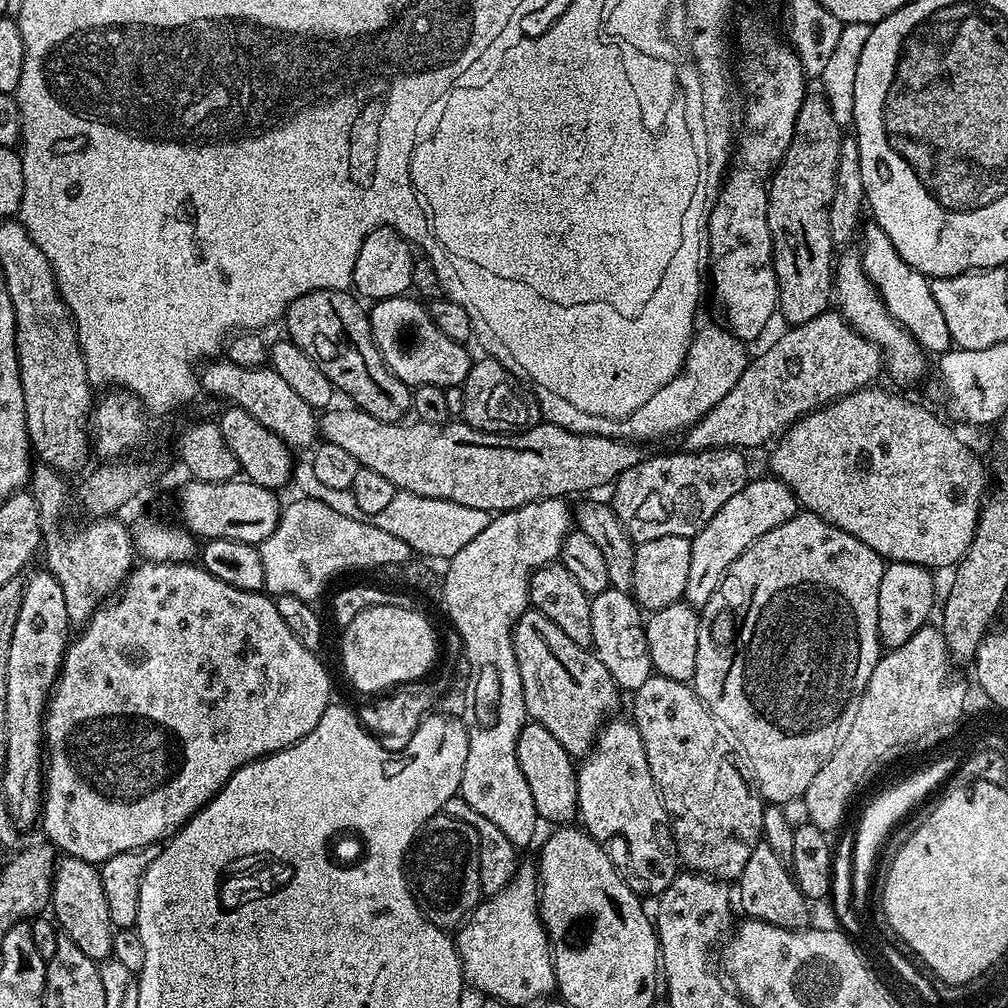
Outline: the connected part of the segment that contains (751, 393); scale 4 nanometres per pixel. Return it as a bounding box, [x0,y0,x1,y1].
[682,310,882,452]

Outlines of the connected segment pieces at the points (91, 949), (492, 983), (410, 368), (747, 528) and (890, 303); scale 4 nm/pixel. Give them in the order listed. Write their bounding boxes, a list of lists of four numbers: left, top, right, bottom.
[[50,855,114,962],[454,863,557,1006],[368,294,474,390],[684,478,798,610],[858,222,953,354]]

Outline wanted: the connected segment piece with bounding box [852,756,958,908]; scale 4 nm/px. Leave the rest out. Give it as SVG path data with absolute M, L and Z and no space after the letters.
M946 756L938 759L924 770L920 770L904 780L896 783L892 788L874 797L865 808L859 824L856 824L855 848L852 860L852 905L861 908L868 900L870 890L871 872L878 850L885 842L888 834L894 826L906 815L908 815L931 791L937 791L958 765L957 759Z

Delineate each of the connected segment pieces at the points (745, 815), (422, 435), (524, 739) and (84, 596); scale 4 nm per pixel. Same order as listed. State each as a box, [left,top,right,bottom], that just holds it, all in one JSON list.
[[630,674,766,882],[318,407,642,514],[516,722,578,826],[30,463,134,626]]

